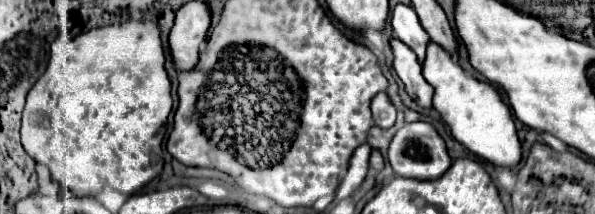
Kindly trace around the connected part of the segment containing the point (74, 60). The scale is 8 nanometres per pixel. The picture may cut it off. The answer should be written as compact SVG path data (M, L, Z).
M150 20L100 26L78 34L64 48L54 44L46 72L26 98L24 150L76 196L92 196L106 186L136 194L164 166L162 142L172 110L172 82L164 64L160 28Z

